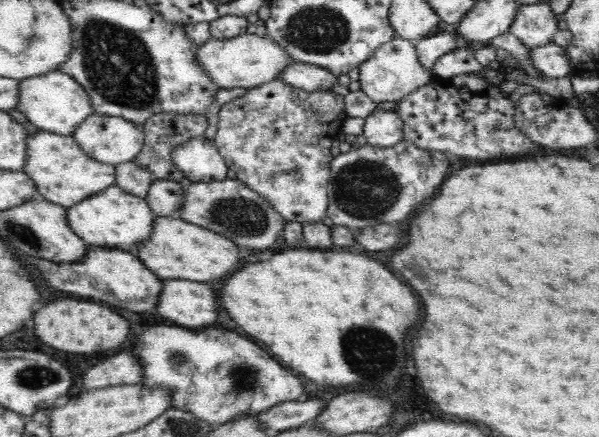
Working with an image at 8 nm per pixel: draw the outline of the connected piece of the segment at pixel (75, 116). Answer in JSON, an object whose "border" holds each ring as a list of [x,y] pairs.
{"border":[[[60,70],[22,79],[20,88],[18,110],[42,131],[73,136],[81,123],[97,114],[87,90],[72,75]]]}

